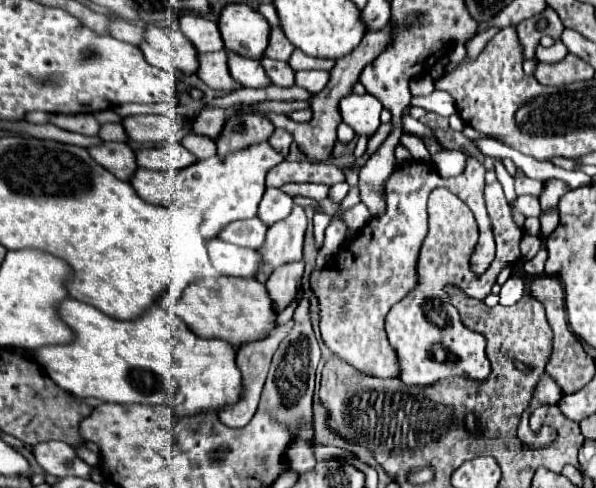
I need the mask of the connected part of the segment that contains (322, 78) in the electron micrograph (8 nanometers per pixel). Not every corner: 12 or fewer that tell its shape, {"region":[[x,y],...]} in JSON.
{"region":[[324,70],[296,72],[296,84],[318,94],[328,83]]}

